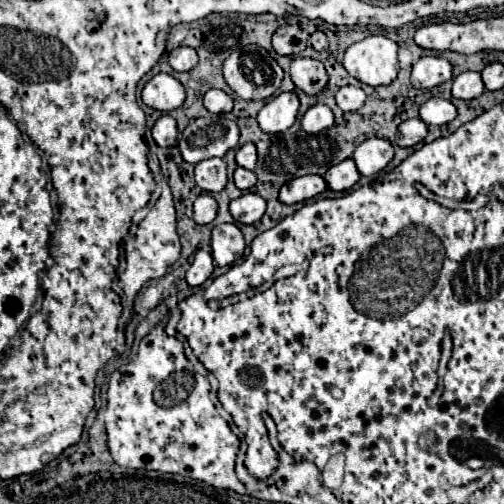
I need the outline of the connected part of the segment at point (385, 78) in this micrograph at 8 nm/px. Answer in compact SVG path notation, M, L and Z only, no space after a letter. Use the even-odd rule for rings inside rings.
M368 36L352 44L344 54L350 76L368 86L390 84L398 74L398 44L386 36Z

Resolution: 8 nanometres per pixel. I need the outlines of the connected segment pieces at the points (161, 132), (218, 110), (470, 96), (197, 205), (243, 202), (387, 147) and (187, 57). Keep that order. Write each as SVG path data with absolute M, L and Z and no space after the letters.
M162 114L162 116L156 120L154 128L152 128L154 142L156 142L160 148L174 146L176 134L178 134L178 130L176 130L176 120L174 120L172 116L168 116L168 114Z
M208 90L204 94L204 106L214 114L228 114L232 110L234 102L224 90Z
M462 72L460 76L454 78L452 84L452 96L462 98L462 100L474 100L482 96L484 92L484 82L480 72Z
M200 194L194 202L194 222L196 224L210 224L214 222L218 212L218 204L210 194Z
M244 192L240 198L230 202L230 214L236 222L254 224L266 212L266 200L254 192Z
M366 138L354 152L356 168L362 176L378 174L394 158L394 146L386 138Z
M178 46L170 52L170 58L168 58L170 66L178 72L188 72L192 70L196 64L198 64L198 54L194 48L190 46Z

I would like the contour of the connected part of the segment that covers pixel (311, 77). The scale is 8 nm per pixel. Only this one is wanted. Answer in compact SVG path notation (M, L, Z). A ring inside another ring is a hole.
M296 56L292 60L290 76L296 84L296 90L302 90L306 94L318 94L320 88L328 82L328 72L324 70L324 64L320 60L302 56Z

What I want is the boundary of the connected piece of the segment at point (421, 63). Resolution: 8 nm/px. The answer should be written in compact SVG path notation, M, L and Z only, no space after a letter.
M422 56L412 66L414 88L434 88L452 78L452 64L438 56Z

